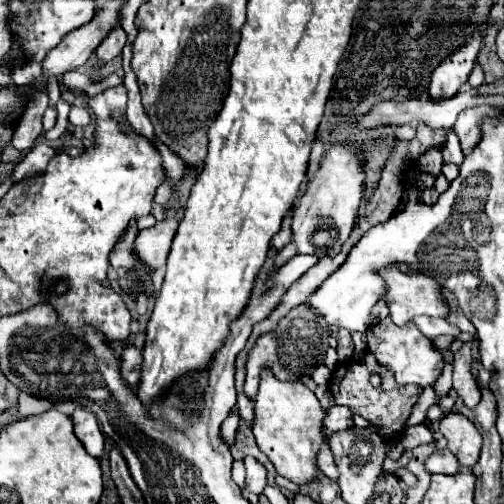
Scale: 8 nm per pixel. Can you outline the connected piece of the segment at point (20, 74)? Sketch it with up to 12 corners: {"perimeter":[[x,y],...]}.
{"perimeter":[[30,61],[12,71],[16,85],[28,85],[42,75],[42,63]]}

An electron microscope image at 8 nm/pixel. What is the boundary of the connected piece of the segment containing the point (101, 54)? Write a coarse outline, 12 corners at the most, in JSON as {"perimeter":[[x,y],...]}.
{"perimeter":[[122,27],[96,49],[98,65],[112,61],[126,45]]}

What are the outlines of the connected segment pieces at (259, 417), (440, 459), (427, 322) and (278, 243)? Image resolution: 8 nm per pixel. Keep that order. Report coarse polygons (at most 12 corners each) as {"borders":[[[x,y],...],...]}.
{"borders":[[[262,369],[252,431],[276,471],[318,477],[324,411]],[[448,449],[426,459],[428,473],[456,473],[456,455]],[[412,317],[412,323],[430,339],[454,335],[446,319]],[[284,217],[282,227],[272,239],[278,251],[292,241],[291,218]]]}

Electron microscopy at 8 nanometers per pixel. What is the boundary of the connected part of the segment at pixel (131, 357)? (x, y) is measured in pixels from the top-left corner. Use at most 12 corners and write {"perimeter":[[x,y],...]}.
{"perimeter":[[126,345],[122,373],[130,385],[138,383],[142,345]]}

